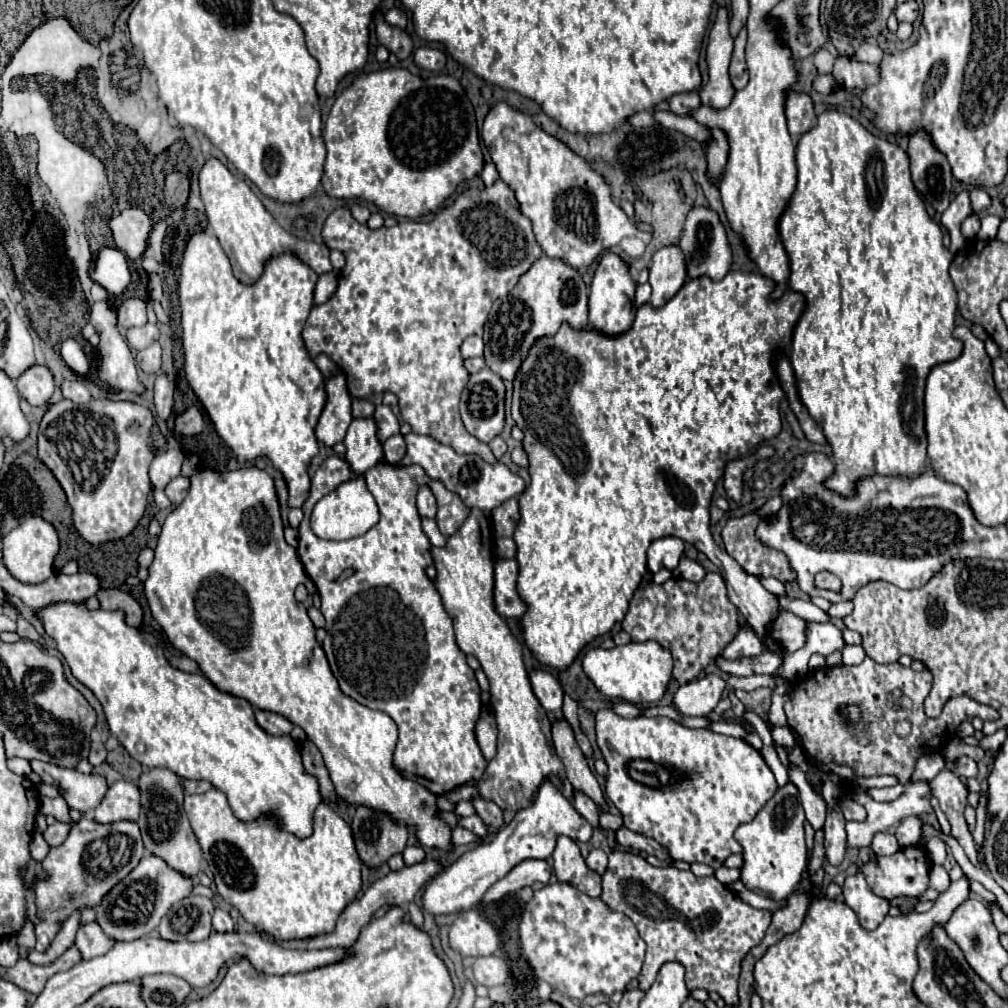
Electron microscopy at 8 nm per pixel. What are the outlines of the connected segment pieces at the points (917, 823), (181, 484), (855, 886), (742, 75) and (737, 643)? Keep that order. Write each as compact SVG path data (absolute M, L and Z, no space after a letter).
M905 817L905 821L901 821L901 825L895 833L895 837L903 849L907 849L909 845L917 845L921 835L923 835L923 823L919 817Z
M175 477L175 479L165 487L165 493L167 493L167 497L171 499L173 505L179 505L179 503L185 499L187 491L189 491L189 479L187 479L187 477Z
M861 873L849 875L843 883L843 897L845 903L857 913L859 923L865 929L875 929L887 915L889 911L889 901L885 901L883 897L877 897L865 877L861 877Z
M743 27L741 33L735 37L735 51L729 67L729 77L735 89L743 89L749 79L749 71L745 65L745 43L747 43L747 29Z
M737 613L737 623L739 623L739 633L723 649L723 657L737 659L737 657L753 657L757 653L763 653L759 637L753 633L753 627L745 623L745 617L741 617L741 613Z

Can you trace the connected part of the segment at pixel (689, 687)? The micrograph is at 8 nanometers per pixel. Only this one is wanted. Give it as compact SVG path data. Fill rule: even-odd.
M705 675L679 687L673 705L683 715L701 717L717 707L723 689L725 689L725 681L719 675Z

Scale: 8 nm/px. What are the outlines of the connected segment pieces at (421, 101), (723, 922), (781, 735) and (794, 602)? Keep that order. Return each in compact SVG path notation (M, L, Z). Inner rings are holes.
M381 69L359 75L333 103L323 131L327 159L323 187L337 199L363 199L397 217L423 217L435 211L461 181L479 175L483 153L479 147L475 111L461 83L449 75L421 79L407 69Z
M611 851L609 867L603 875L603 893L601 899L615 911L623 911L637 927L641 939L647 943L645 965L639 975L639 987L649 989L655 981L659 967L665 961L679 961L685 965L685 983L693 989L717 991L727 1005L737 1005L737 981L741 973L743 957L761 943L765 931L771 923L771 911L755 909L745 903L737 893L733 893L727 885L719 883L715 877L697 877L691 871L679 871L673 867L653 867L643 857L627 853L627 851Z
M774 727L771 734L776 744L783 746L794 746L796 744L796 734L788 727Z
M779 599L779 603L783 605L785 611L791 611L795 613L797 617L803 617L805 621L809 623L829 623L831 621L831 615L823 609L819 609L817 605L813 605L811 601L801 601L801 599Z

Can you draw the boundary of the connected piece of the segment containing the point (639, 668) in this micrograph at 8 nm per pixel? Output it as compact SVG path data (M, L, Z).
M657 641L627 643L613 649L595 647L589 649L583 657L583 671L603 695L613 699L625 699L635 705L659 701L663 697L667 683L671 679L671 667L673 659L669 657L669 651L657 645Z

